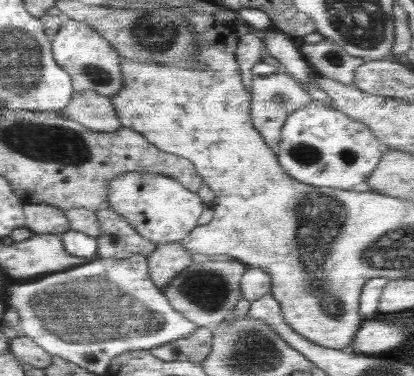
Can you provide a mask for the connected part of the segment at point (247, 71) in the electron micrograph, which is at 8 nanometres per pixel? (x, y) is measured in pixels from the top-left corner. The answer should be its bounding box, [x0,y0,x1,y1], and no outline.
[236,31,262,93]

